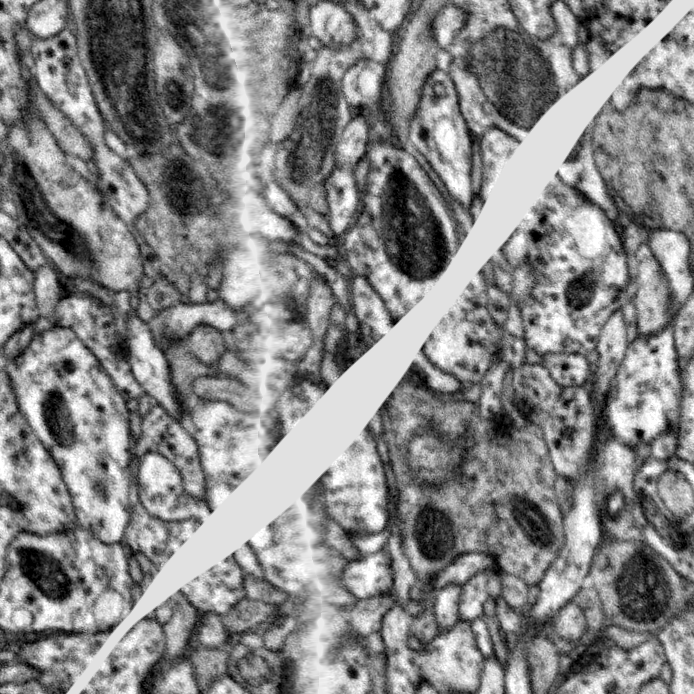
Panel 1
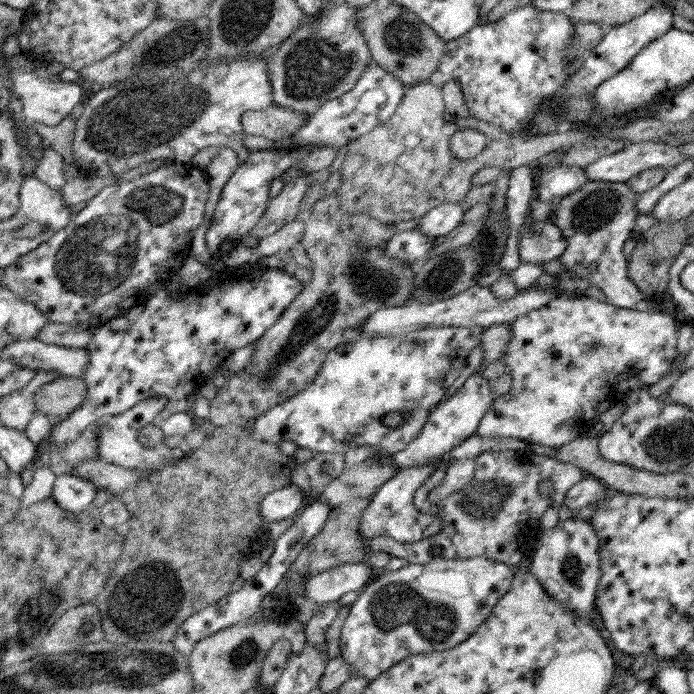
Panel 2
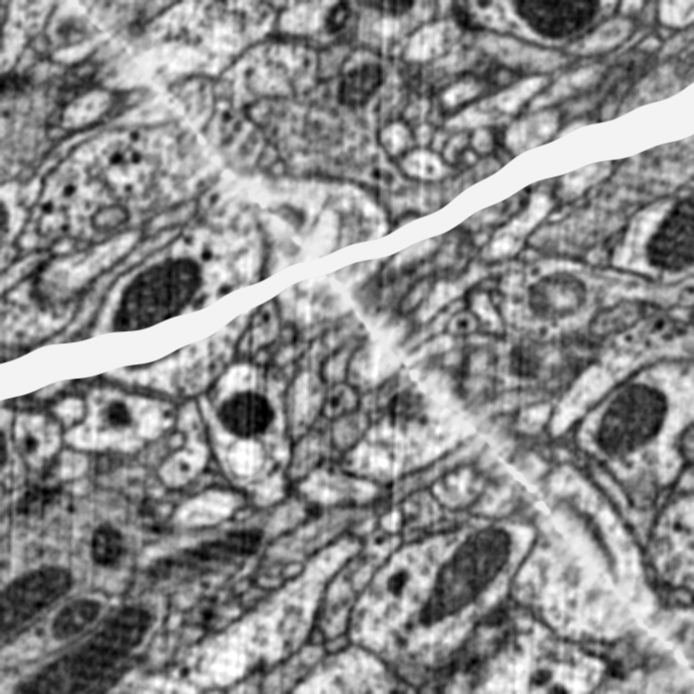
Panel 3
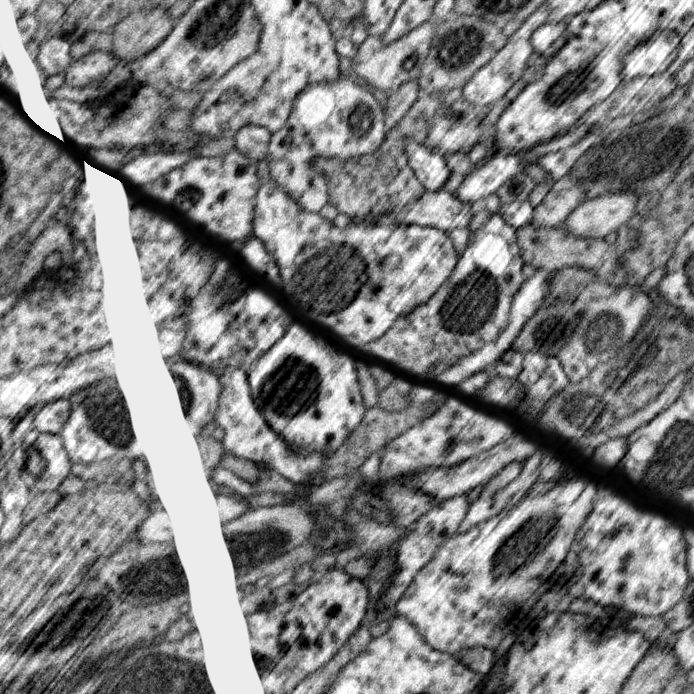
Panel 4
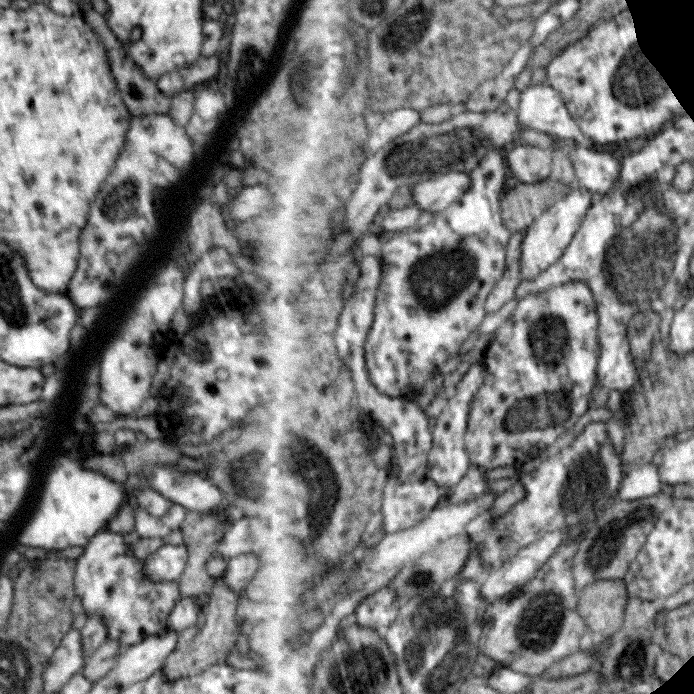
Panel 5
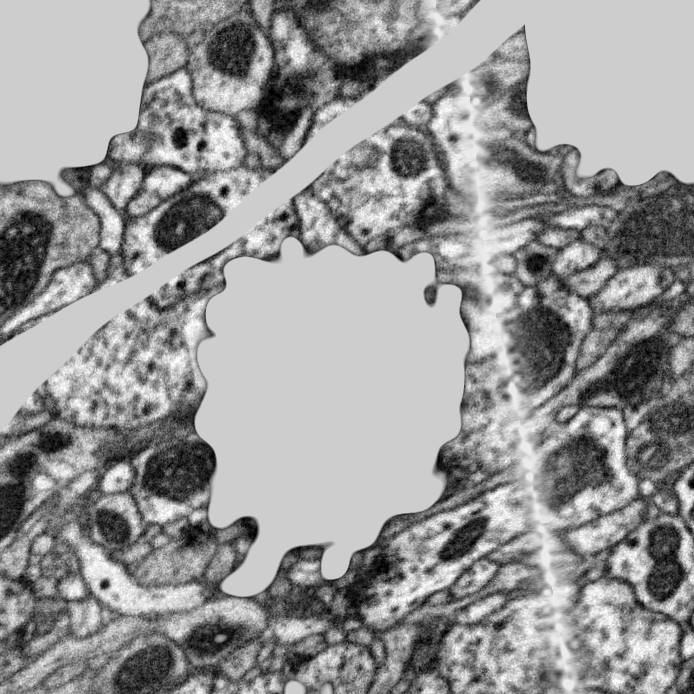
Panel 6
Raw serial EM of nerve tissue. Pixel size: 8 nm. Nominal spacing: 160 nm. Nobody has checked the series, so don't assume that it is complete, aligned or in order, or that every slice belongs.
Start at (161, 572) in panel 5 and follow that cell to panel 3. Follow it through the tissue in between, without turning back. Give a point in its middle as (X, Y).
(419, 164)

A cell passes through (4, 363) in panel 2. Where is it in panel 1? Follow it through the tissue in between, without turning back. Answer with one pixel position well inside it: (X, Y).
(438, 136)

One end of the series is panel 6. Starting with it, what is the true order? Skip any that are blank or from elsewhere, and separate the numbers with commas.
6, 4, 3, 1, 5, 2

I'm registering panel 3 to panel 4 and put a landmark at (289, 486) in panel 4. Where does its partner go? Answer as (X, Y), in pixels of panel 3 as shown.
(240, 499)

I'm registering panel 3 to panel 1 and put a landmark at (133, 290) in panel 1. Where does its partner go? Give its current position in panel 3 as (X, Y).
(281, 584)

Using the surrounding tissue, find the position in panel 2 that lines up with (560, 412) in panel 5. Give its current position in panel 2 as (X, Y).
(120, 191)

